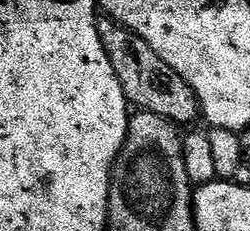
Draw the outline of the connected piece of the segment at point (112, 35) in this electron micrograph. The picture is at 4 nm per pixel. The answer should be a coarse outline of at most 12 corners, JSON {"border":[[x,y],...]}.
{"border":[[108,17],[99,41],[134,108],[174,125],[197,97],[147,41]]}

